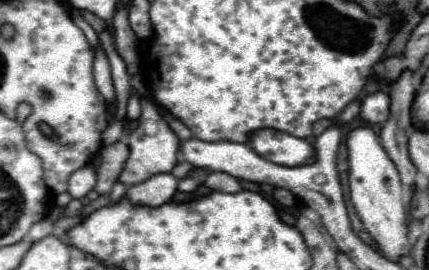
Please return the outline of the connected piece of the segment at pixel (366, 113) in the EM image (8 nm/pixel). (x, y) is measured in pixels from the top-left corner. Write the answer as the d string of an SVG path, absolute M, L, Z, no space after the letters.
M378 90L364 98L362 102L362 120L368 124L382 124L390 118L390 96L384 90Z

